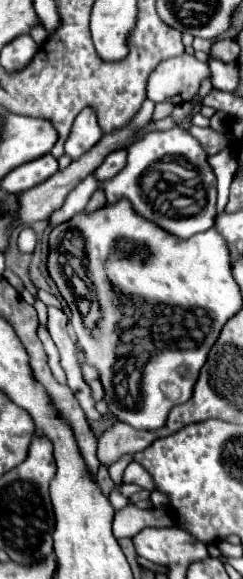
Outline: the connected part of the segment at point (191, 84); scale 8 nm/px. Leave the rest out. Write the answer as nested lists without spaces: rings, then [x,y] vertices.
[[[192,54],[162,60],[148,78],[148,98],[152,102],[188,102],[198,94],[204,78],[210,78],[208,62],[196,60]]]

